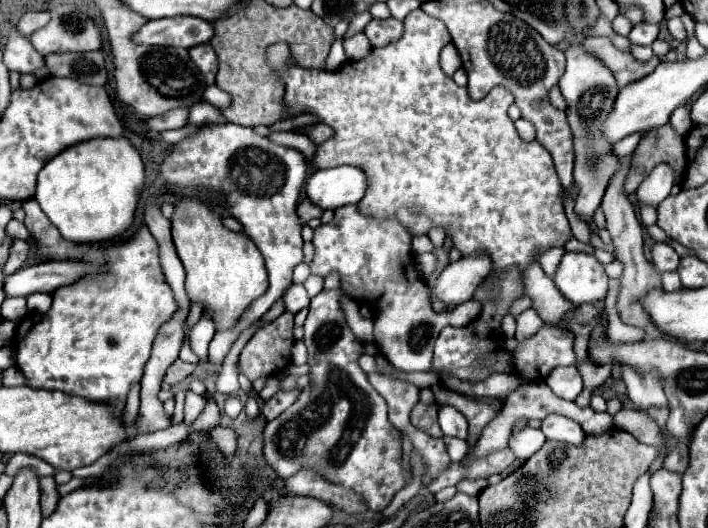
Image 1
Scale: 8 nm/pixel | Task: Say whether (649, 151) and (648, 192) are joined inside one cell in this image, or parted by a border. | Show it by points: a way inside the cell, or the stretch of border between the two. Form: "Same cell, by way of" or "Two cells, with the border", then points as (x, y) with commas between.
Two cells, with the border (636, 192), (641, 182), (648, 178), (649, 174), (662, 163), (668, 163), (673, 169), (677, 181)

